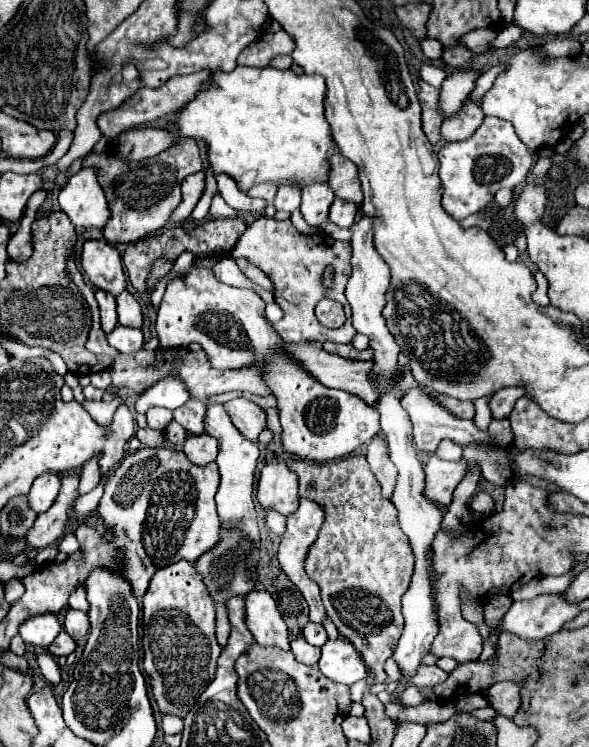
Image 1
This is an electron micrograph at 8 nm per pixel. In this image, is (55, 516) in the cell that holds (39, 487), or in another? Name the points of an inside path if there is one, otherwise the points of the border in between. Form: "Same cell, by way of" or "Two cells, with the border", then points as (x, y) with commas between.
Two cells, with the border (37, 514), (48, 511), (56, 502), (61, 489), (61, 476)

